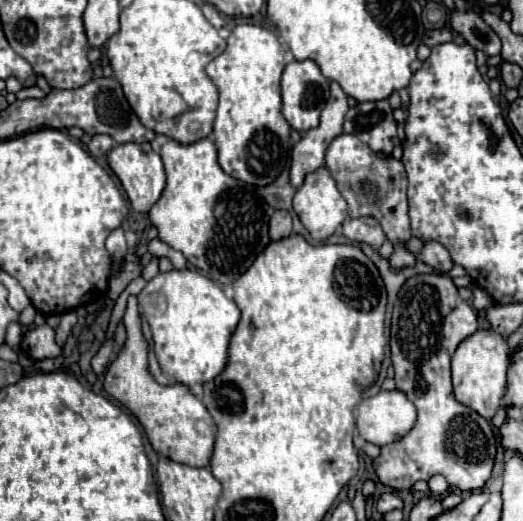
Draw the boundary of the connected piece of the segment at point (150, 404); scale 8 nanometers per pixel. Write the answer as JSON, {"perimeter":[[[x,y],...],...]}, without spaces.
{"perimeter":[[[129,296],[127,310],[123,316],[125,328],[127,328],[127,342],[117,352],[117,360],[111,364],[111,370],[105,372],[103,388],[109,396],[119,400],[125,408],[131,410],[131,414],[137,416],[141,426],[145,428],[145,434],[153,446],[153,450],[159,456],[165,456],[173,462],[181,462],[193,468],[207,468],[211,454],[213,454],[213,442],[215,442],[215,422],[209,416],[207,408],[189,392],[187,386],[161,386],[153,380],[153,376],[147,370],[147,342],[141,334],[141,322],[137,312],[137,296]]]}

